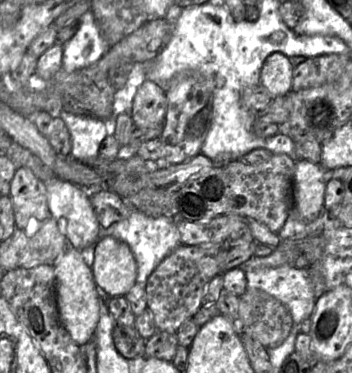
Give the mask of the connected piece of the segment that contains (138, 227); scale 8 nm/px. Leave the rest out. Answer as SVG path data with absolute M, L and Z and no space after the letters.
M132 208L127 218L101 228L99 238L105 236L112 236L129 246L137 263L137 283L143 287L146 287L148 278L164 258L182 244L171 217L152 217Z

